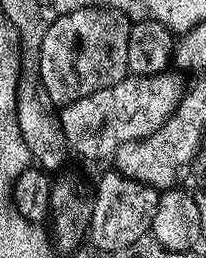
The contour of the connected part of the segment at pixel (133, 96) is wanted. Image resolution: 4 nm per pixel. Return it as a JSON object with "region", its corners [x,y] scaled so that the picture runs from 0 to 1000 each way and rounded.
{"region":[[[806,275],[655,298],[612,291],[539,337],[500,337],[500,353],[461,353],[461,368],[403,368],[403,384],[364,384],[364,399],[311,411],[286,438],[286,496],[316,527],[316,554],[340,597],[379,593],[413,624],[490,624],[544,612],[553,585],[597,554],[636,554],[655,539],[694,539],[791,477],[859,426],[879,395],[883,287],[859,275]]]}

